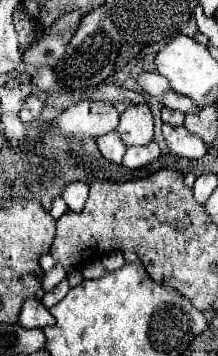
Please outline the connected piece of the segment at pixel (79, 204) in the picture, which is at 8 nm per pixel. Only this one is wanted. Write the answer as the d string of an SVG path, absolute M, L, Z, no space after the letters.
M73 182L63 192L63 198L71 210L81 210L85 206L87 196L89 196L89 186L85 182Z

